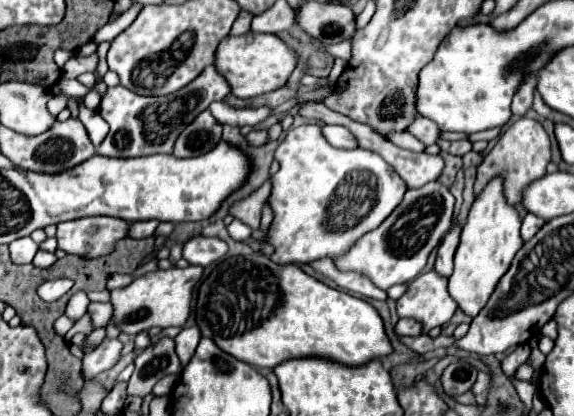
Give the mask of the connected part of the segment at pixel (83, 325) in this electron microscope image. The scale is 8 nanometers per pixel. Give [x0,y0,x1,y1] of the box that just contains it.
[65,313,93,343]

